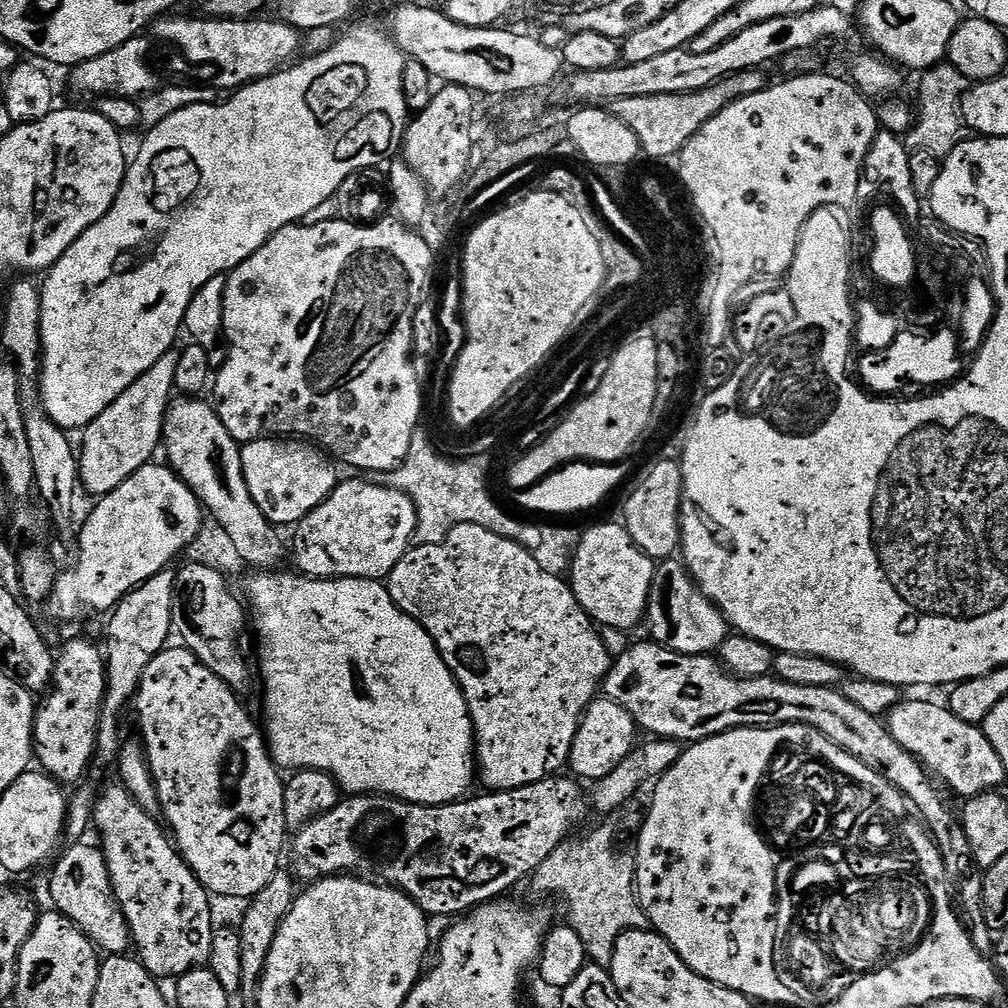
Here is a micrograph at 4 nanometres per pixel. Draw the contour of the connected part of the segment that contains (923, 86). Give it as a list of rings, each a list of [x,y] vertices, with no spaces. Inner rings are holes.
[[[941,62],[933,68],[925,69],[921,76],[918,88],[920,108],[918,104],[916,121],[905,135],[904,145],[909,155],[917,151],[926,152],[943,160],[962,141],[969,139],[970,130],[960,115],[960,103],[972,84],[957,68],[947,62]]]

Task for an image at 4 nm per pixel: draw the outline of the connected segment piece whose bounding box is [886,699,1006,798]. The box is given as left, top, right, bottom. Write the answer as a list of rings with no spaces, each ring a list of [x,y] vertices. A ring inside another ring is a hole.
[[[907,700],[888,713],[887,726],[894,738],[898,738],[912,756],[917,756],[937,781],[945,780],[963,798],[1001,787],[999,784],[1006,776],[1006,769],[1002,766],[1002,758],[998,758],[994,746],[986,738],[983,727],[962,722],[962,718],[955,716],[943,703]]]

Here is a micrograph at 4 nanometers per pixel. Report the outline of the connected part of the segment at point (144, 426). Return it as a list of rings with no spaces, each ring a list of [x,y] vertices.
[[[173,350],[166,353],[162,358],[158,358],[158,362],[154,362],[150,370],[146,370],[146,374],[142,374],[126,390],[122,390],[122,394],[118,394],[118,398],[114,398],[114,402],[110,402],[110,406],[106,406],[106,410],[98,414],[98,418],[94,418],[82,429],[84,441],[78,444],[80,483],[83,491],[88,491],[92,498],[99,498],[118,490],[118,486],[122,486],[122,482],[126,482],[130,474],[137,472],[143,464],[149,463],[155,457],[152,455],[155,454],[156,448],[158,452],[162,444],[164,419],[168,413],[168,406],[174,399],[179,369],[180,352]]]

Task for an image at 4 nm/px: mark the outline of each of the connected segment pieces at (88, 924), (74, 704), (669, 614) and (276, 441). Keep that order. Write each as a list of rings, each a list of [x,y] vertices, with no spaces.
[[[81,842],[65,847],[64,857],[56,864],[52,876],[52,900],[55,911],[80,927],[88,939],[104,954],[124,954],[132,944],[132,931],[124,917],[119,902],[112,889],[112,879],[108,873],[108,863],[103,851],[89,842]]]
[[[72,640],[57,655],[53,685],[36,709],[34,756],[53,780],[72,786],[85,775],[96,754],[99,712],[107,685],[103,651],[86,640]]]
[[[669,558],[656,564],[652,589],[648,595],[646,628],[655,643],[671,652],[687,656],[706,656],[715,653],[730,634],[730,625],[716,604],[705,594],[687,567],[679,559]]]
[[[265,438],[243,445],[240,453],[246,486],[250,486],[258,510],[274,526],[299,524],[336,489],[338,477],[332,469],[333,461],[311,443],[296,438]]]

